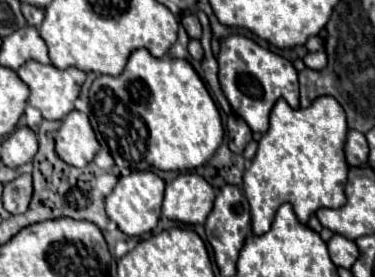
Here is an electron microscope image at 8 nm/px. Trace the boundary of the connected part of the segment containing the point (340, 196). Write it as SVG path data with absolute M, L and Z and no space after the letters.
M284 98L276 102L270 114L270 128L258 142L258 152L250 164L250 168L244 172L244 194L250 202L252 210L252 234L262 236L270 230L276 210L282 204L290 204L294 208L294 214L300 224L308 224L308 218L316 214L320 208L342 208L346 202L344 196L344 184L348 176L348 164L344 160L344 138L346 138L348 126L344 118L342 106L334 98L316 98L316 102L308 108L292 110Z

